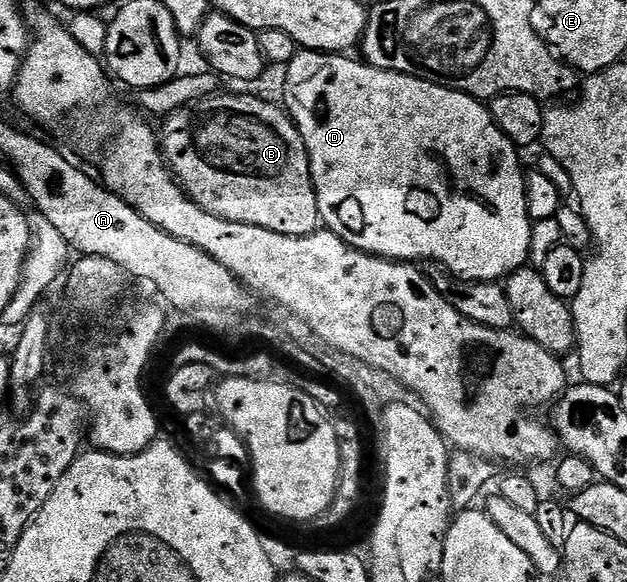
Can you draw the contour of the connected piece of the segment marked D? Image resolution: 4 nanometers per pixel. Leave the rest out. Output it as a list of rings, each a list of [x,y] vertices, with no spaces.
[[[298,50],[295,58],[284,68],[285,100],[283,106],[289,112],[289,118],[299,129],[307,145],[311,161],[313,184],[317,194],[317,204],[321,214],[321,223],[337,234],[347,245],[368,255],[378,255],[380,259],[394,261],[421,261],[430,259],[430,264],[440,265],[458,279],[474,279],[495,283],[504,280],[520,267],[529,263],[529,246],[534,220],[529,218],[527,193],[525,192],[526,168],[521,168],[519,148],[515,146],[499,129],[491,117],[488,106],[482,100],[473,98],[463,91],[452,91],[450,87],[441,87],[426,79],[414,75],[404,75],[394,71],[384,71],[373,67],[360,58],[349,59],[345,53],[326,53],[324,51]]]

